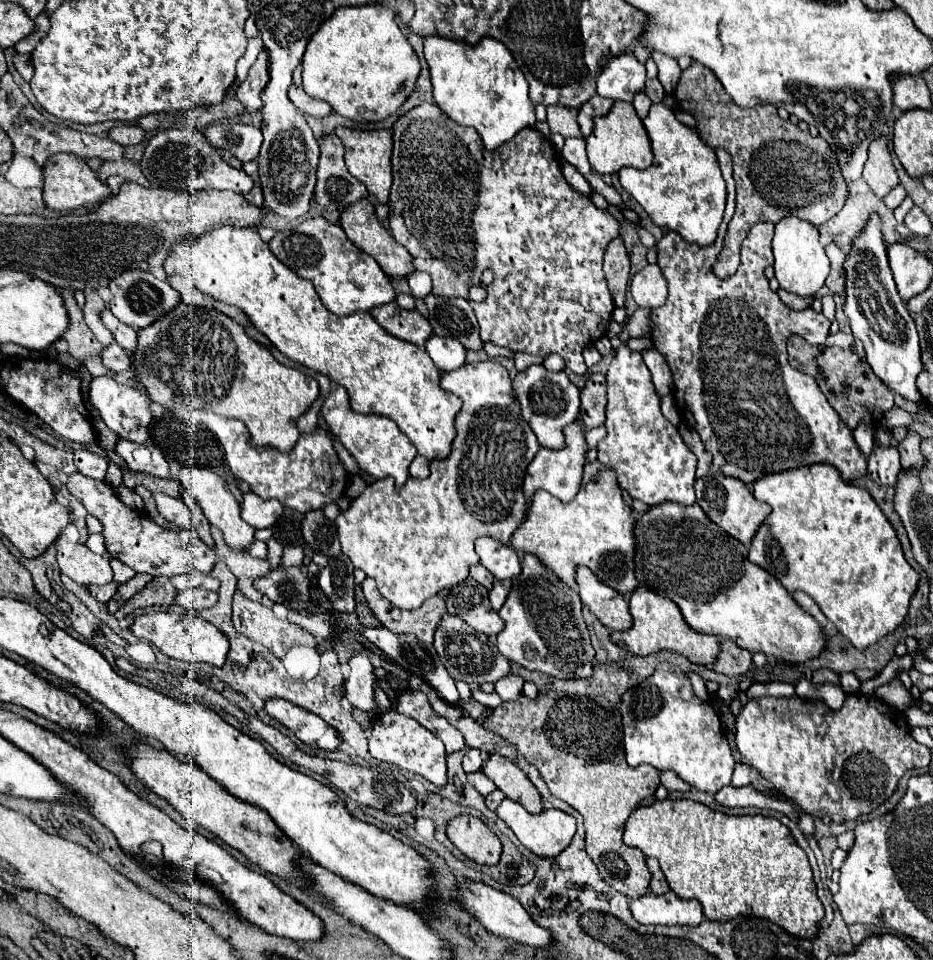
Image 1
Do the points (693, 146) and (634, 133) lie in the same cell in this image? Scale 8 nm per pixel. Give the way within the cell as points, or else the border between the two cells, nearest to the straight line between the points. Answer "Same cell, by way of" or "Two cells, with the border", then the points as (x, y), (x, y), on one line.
Two cells, with the border (618, 173), (623, 167), (645, 170), (653, 164), (651, 142), (642, 119)

